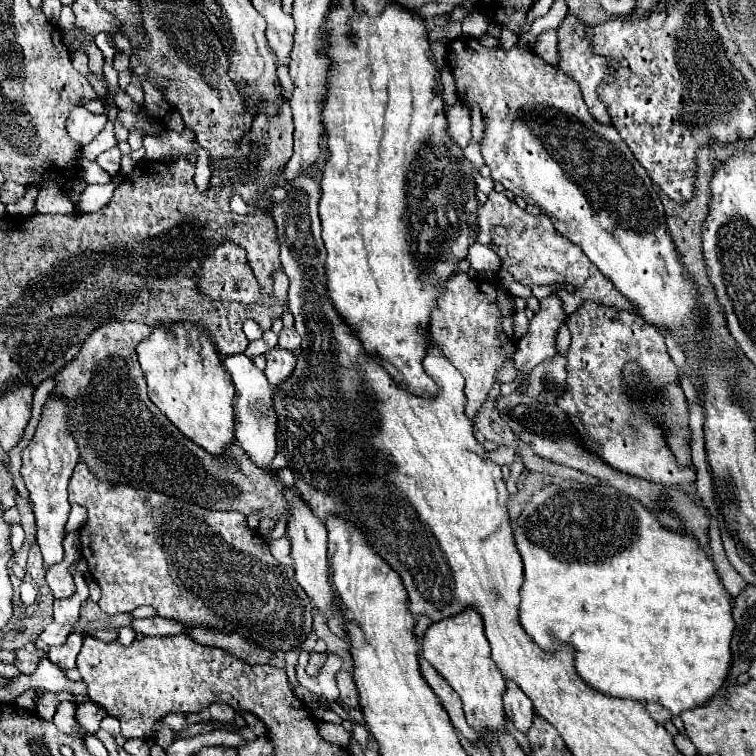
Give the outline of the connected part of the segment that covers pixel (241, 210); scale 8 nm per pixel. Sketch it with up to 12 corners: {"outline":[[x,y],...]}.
{"outline":[[238,193],[230,197],[230,209],[238,215],[254,215]]}

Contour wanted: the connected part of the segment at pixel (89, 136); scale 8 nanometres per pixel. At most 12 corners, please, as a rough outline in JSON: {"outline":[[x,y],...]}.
{"outline":[[70,113],[66,127],[86,145],[108,125],[106,115]]}

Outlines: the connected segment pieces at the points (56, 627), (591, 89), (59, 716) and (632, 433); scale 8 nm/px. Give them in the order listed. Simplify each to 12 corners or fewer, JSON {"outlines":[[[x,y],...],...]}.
{"outlines":[[[70,573],[76,593],[54,601],[54,619],[40,635],[48,647],[62,647],[88,599],[84,577]],[[572,15],[558,27],[556,69],[572,77],[598,123],[612,125],[598,97],[612,63],[594,53],[588,25]],[[62,701],[56,707],[56,727],[66,733],[84,731],[74,713],[72,701]],[[584,303],[568,317],[568,393],[578,443],[618,473],[694,483],[660,427],[626,401],[636,361],[678,381],[660,331]]]}

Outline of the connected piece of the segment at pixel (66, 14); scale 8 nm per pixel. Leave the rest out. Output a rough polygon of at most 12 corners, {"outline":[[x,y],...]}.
{"outline":[[63,5],[58,22],[63,30],[70,30],[75,17],[71,7]]}

